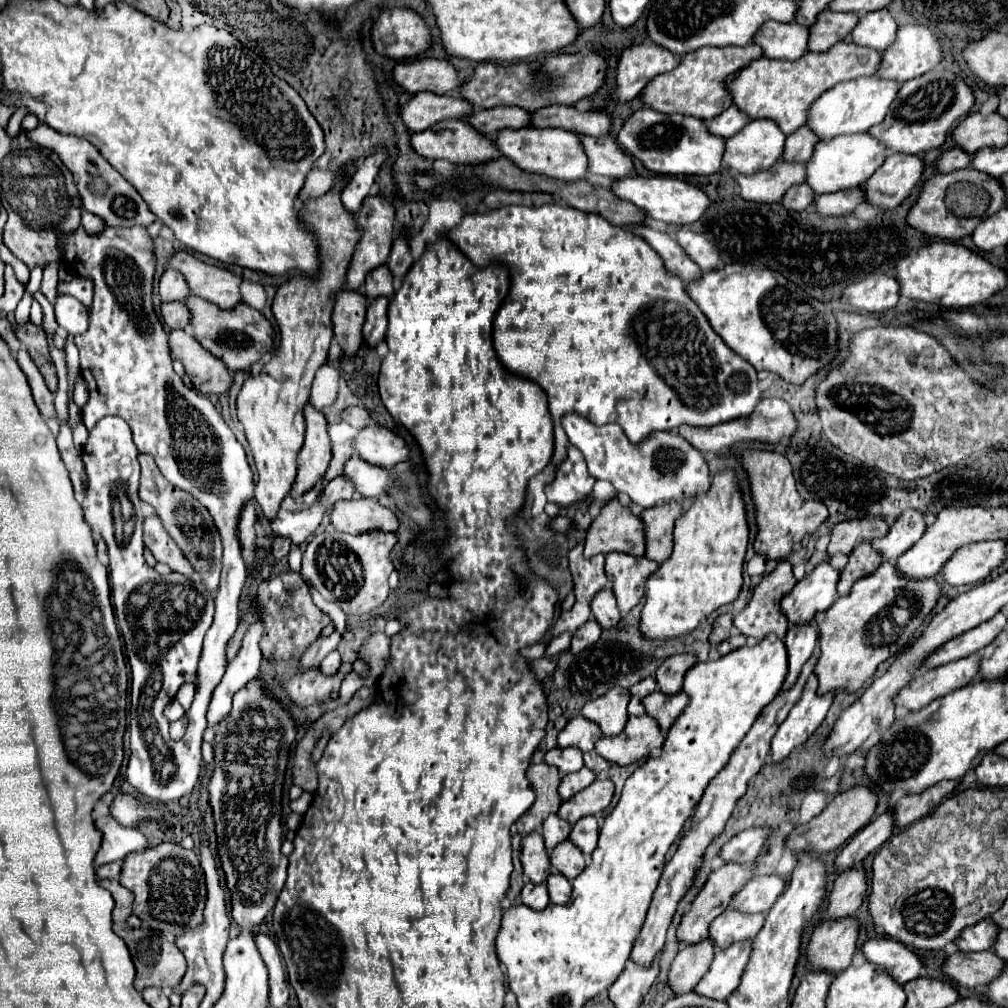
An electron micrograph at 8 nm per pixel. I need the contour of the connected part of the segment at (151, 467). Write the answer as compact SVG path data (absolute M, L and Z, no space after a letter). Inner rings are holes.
M140 455L138 461L140 461L140 467L142 467L140 499L154 507L156 515L162 519L164 529L178 543L178 547L184 551L184 555L192 561L196 573L202 575L206 587L216 591L218 579L220 579L220 567L222 567L220 565L222 543L220 543L220 535L218 535L218 531L214 527L214 521L212 521L210 513L190 493L186 493L186 491L174 487L170 481L166 481L150 455Z

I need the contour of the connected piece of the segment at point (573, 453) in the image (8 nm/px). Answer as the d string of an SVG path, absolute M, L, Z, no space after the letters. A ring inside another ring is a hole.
M568 445L564 461L558 465L554 481L544 487L544 493L548 501L558 503L560 507L568 507L574 501L586 499L592 491L594 481L596 479L590 475L580 451Z

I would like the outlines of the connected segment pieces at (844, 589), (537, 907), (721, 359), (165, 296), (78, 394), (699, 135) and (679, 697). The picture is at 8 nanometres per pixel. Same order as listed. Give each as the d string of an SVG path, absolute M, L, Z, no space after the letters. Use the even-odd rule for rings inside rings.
M862 541L848 559L848 565L844 567L842 575L840 575L840 583L838 583L838 595L848 595L848 591L852 589L852 585L862 579L864 575L870 575L872 571L876 571L876 567L882 563L882 553L876 551L868 541Z
M530 881L522 887L520 891L520 899L522 899L522 905L534 909L534 911L542 911L550 901L548 901L548 889L546 885L532 885Z
M552 203L552 205L542 205L542 207L508 205L496 211L488 211L488 213L470 213L470 215L464 215L460 225L446 231L444 237L448 237L448 241L452 241L452 245L456 245L476 267L488 267L492 263L500 263L510 269L510 293L502 301L502 307L498 309L494 317L494 327L492 327L494 351L500 363L512 375L530 379L546 391L548 409L554 419L554 425L560 425L560 419L564 415L578 413L594 425L618 423L624 429L626 437L632 443L638 443L652 431L672 431L684 423L694 425L694 427L712 427L716 423L726 423L728 419L750 415L756 409L756 405L762 401L762 391L758 389L756 369L744 359L740 359L740 355L730 351L730 347L712 331L706 315L692 303L692 299L688 299L684 291L684 283L680 283L680 279L676 279L674 275L668 275L664 271L664 265L660 263L660 255L656 255L656 251L652 251L652 247L644 239L640 239L638 235L632 235L628 229L610 225L600 215L582 213L578 209Z
M166 269L160 277L158 293L162 301L184 301L190 295L190 289L178 271Z
M78 379L76 381L76 387L74 387L74 403L82 409L88 401L88 389L84 387L84 379Z
M652 109L634 111L618 131L620 147L644 169L664 175L710 175L720 169L724 139L710 135L704 121L690 115L664 115Z
M654 691L652 695L644 697L646 713L658 721L664 733L668 733L668 729L672 727L672 723L686 705L688 705L688 695L684 691L676 695L662 695L662 691Z

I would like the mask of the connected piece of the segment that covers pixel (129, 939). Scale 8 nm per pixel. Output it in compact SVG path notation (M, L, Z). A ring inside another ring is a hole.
M142 927L140 929L120 929L118 935L126 941L130 955L134 959L134 965L136 965L134 985L138 991L142 991L144 987L150 987L150 985L174 987L174 983L180 983L180 979L184 977L184 971L186 971L186 959L172 941L166 941L158 933L150 933L148 929L142 929Z

